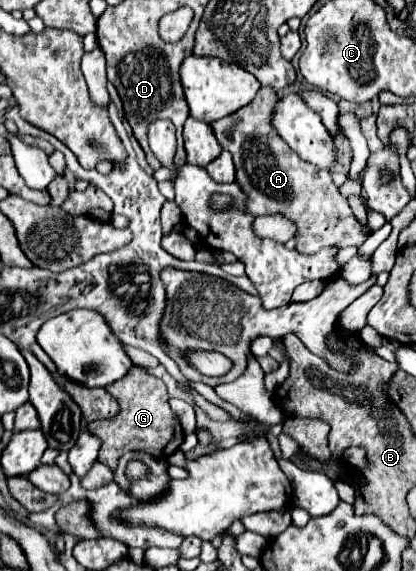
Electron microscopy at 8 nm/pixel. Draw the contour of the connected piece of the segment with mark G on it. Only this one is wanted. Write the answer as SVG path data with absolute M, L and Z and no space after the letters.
M134 365L126 377L120 381L104 387L112 397L118 401L118 415L112 419L100 419L90 423L90 431L96 433L96 437L102 439L102 449L98 455L98 461L108 465L112 471L118 465L118 459L124 451L144 451L152 457L170 457L182 443L182 429L168 405L168 391L166 385L150 375L144 367Z

